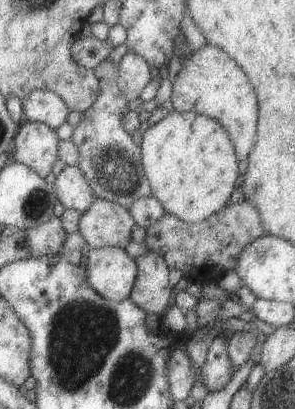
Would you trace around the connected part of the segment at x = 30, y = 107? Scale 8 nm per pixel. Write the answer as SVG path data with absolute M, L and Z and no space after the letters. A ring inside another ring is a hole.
M48 90L33 91L23 100L23 121L42 122L57 130L67 122L70 110L64 100Z

